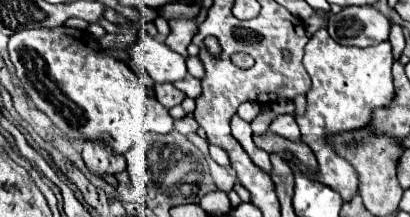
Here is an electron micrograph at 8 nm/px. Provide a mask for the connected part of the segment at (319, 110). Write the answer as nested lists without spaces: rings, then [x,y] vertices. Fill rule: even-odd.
[[[328,25],[320,29],[316,35],[312,35],[306,45],[304,67],[312,79],[312,85],[306,93],[306,99],[308,99],[306,111],[294,117],[300,127],[300,141],[306,143],[316,155],[318,169],[310,171],[290,151],[284,151],[282,159],[288,163],[294,163],[296,169],[302,171],[308,179],[324,183],[330,189],[336,189],[342,201],[350,201],[358,193],[358,173],[348,161],[344,161],[334,151],[328,137],[334,137],[336,133],[368,127],[368,123],[372,121],[374,109],[384,109],[392,103],[394,85],[392,85],[390,67],[394,63],[394,57],[392,57],[390,41],[378,43],[368,49],[346,47],[346,45],[338,45],[328,35],[327,27]]]

